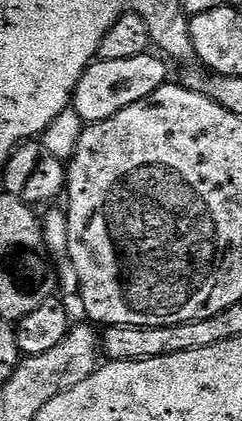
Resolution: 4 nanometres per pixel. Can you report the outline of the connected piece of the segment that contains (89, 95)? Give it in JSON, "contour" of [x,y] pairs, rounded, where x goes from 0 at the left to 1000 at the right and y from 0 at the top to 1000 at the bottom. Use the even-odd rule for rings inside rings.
{"contour":[[[607,128],[525,143],[393,140],[388,150],[355,159],[314,204],[298,264],[331,271],[355,295],[463,280],[496,261],[545,252],[566,238],[591,238],[690,197],[682,150],[690,152],[690,145],[653,128]]]}

